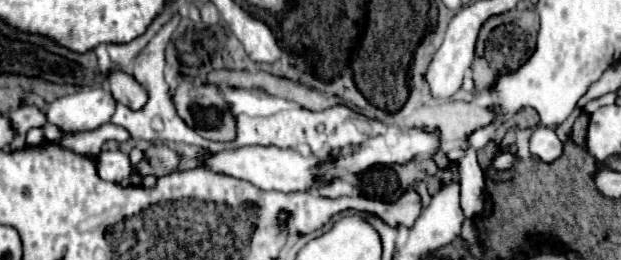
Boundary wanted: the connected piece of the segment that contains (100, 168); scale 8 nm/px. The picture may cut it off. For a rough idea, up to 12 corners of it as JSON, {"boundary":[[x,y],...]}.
{"boundary":[[119,150],[97,156],[97,174],[109,182],[129,176],[129,156]]}

